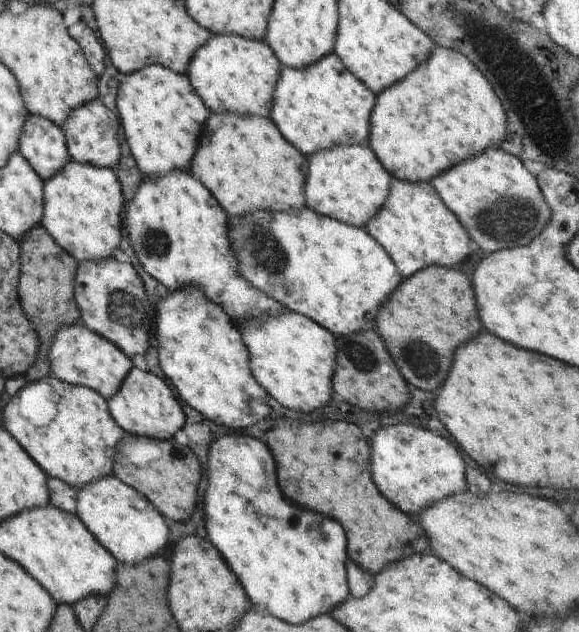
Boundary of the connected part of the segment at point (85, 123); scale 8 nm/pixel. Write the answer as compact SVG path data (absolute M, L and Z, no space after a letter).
M100 98L74 109L61 128L64 131L66 146L72 161L112 169L120 160L118 131L121 124L118 117L103 105Z

